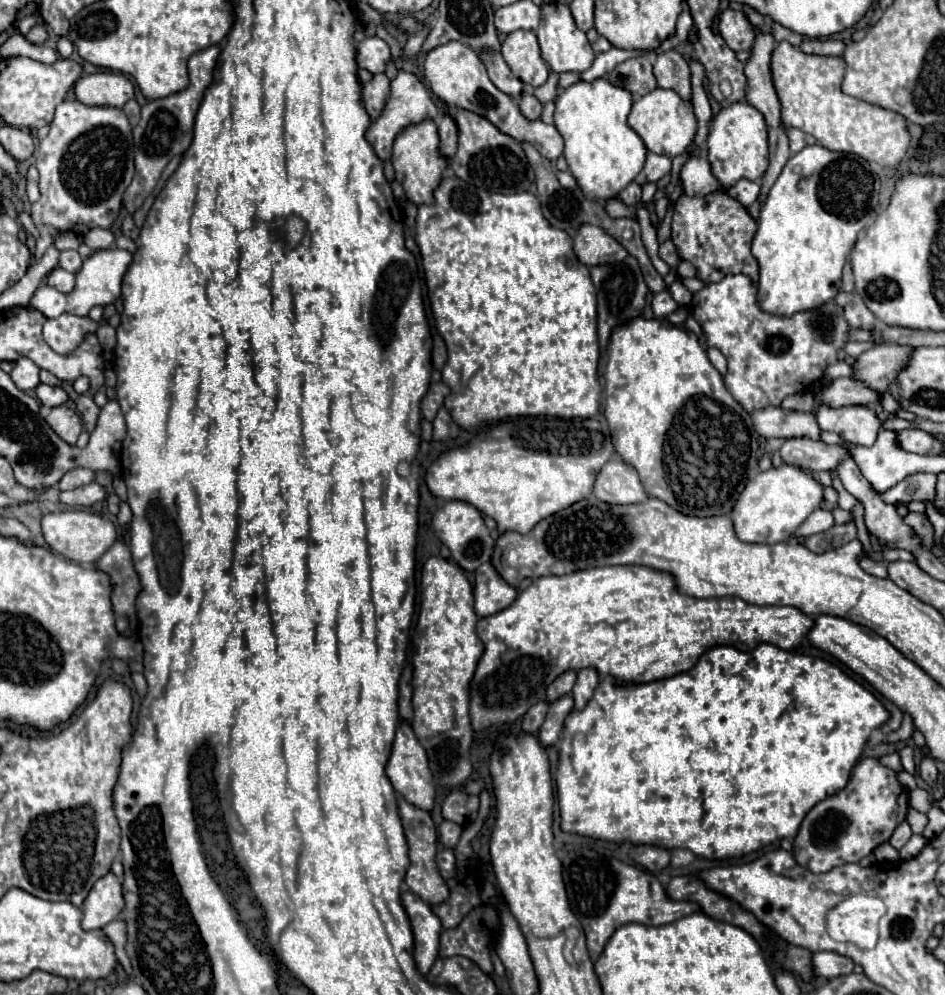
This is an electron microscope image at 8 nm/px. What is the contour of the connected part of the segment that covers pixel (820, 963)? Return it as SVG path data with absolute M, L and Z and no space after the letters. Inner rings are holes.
M816 952L812 958L814 970L820 978L836 978L836 976L846 976L852 972L854 962L846 956L840 956L836 952Z

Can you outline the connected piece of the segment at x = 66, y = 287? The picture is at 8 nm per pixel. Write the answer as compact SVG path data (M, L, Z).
M54 268L54 270L48 274L46 282L48 282L50 286L58 288L60 292L66 292L66 294L68 294L68 292L72 292L72 288L74 288L74 274L70 274L70 272L62 270L62 268Z

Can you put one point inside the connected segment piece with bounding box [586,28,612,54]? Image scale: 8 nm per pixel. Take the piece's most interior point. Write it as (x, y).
(599, 44)

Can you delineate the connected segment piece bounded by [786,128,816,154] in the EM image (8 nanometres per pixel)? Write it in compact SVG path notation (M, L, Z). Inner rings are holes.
M788 128L786 134L788 134L788 138L790 138L790 150L792 150L792 154L800 152L802 148L806 148L806 146L810 146L810 144L816 144L816 138L812 138L810 134L804 134L804 132L798 130L798 128Z

